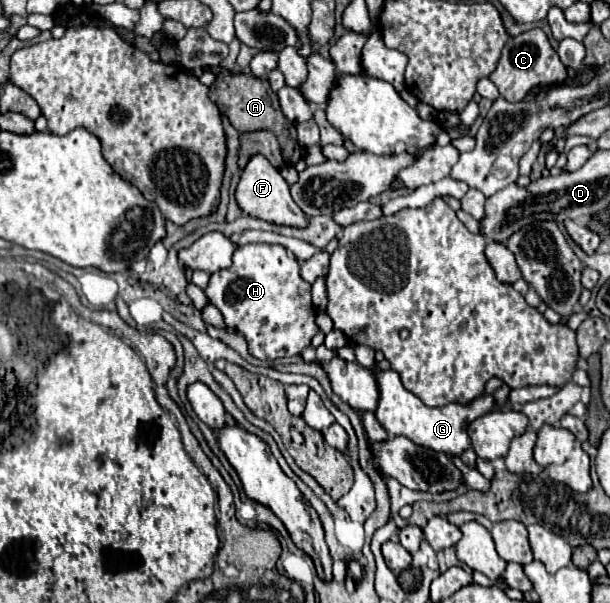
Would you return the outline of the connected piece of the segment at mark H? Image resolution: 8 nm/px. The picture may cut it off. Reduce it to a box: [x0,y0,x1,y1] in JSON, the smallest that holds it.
[205,246,319,360]

